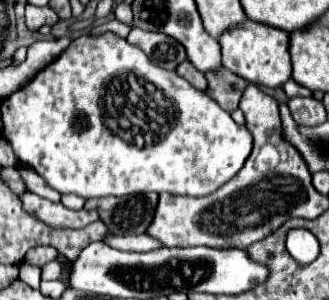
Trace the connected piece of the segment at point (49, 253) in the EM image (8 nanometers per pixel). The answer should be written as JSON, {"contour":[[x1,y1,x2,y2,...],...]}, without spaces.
{"contour":[[33,247,31,251,27,251,25,261,31,265,37,265,37,267,43,267,45,263,53,261,57,257,57,253,59,251,55,251,55,247]]}

